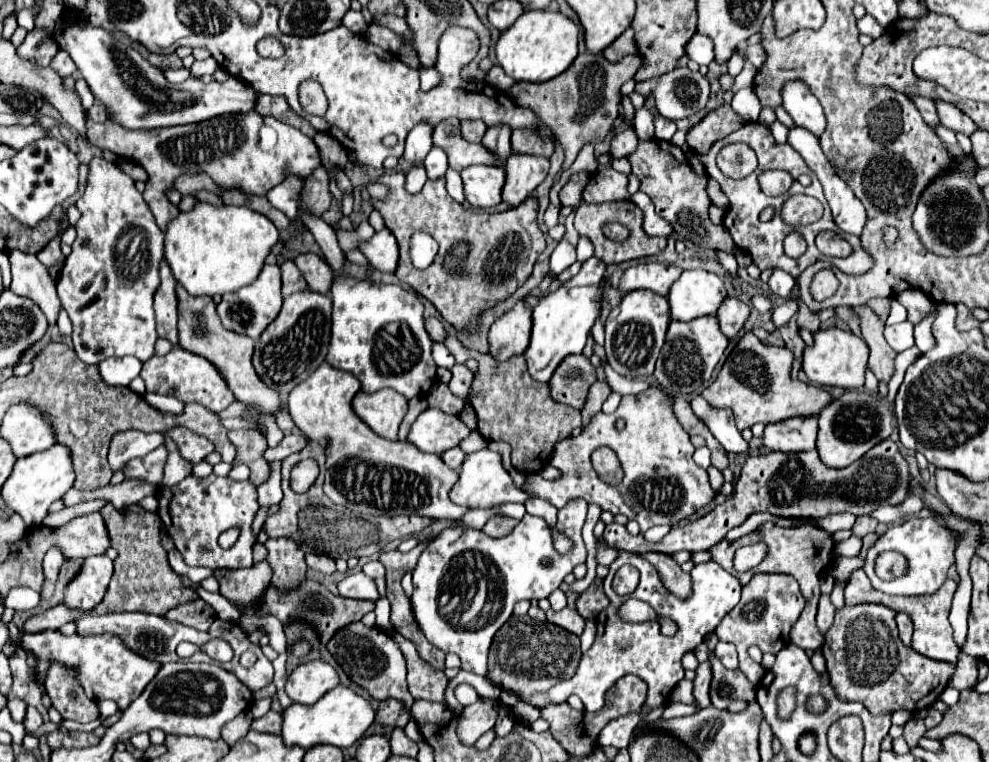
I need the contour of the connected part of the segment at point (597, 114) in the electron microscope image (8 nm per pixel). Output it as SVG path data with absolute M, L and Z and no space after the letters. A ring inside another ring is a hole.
M579 54L571 64L567 74L559 74L559 78L551 78L551 82L515 82L507 94L523 108L531 108L553 132L553 136L565 148L563 170L567 170L577 152L585 142L601 142L613 128L613 122L619 116L619 88L636 74L641 65L638 54L628 55L619 62L607 62L603 54Z

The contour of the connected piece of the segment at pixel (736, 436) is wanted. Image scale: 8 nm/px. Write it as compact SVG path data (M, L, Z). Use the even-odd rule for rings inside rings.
M697 396L691 402L691 408L695 416L709 428L709 432L717 438L717 442L727 450L727 452L745 452L749 446L741 438L741 432L737 430L733 422L733 414L727 408L713 408L709 406L701 396Z

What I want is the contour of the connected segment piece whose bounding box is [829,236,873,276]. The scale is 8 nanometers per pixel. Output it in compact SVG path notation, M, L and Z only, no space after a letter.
M853 236L853 254L849 258L829 258L835 268L849 276L859 276L873 268L873 260L867 254L867 250L861 246L861 238Z

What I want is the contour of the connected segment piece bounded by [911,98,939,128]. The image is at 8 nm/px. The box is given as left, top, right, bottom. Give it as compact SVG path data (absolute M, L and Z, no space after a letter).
M911 98L911 100L913 100L913 104L919 108L923 120L925 120L931 128L939 126L939 116L937 116L937 108L935 108L935 102L933 102L933 100L929 100L929 98Z

